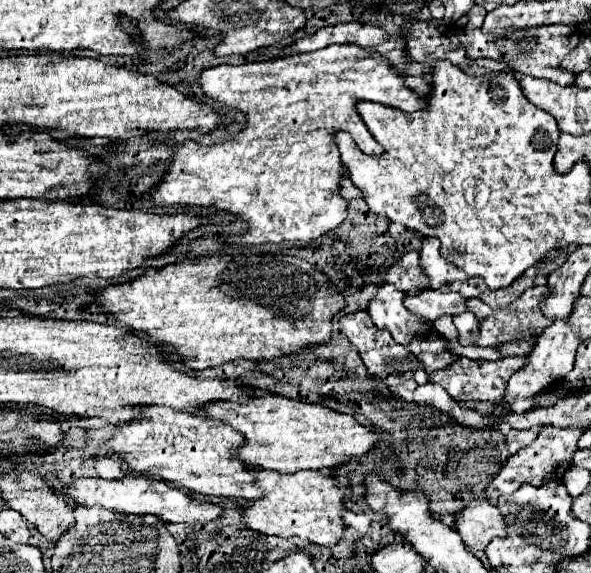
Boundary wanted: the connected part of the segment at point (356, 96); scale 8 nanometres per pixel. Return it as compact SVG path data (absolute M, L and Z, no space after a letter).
M355 43L329 45L313 53L299 53L279 57L273 61L245 63L245 65L219 65L201 71L199 85L205 95L225 105L233 105L249 115L247 127L233 141L225 141L213 147L201 147L195 141L185 141L175 147L169 173L151 191L155 205L201 205L217 207L241 215L249 223L249 231L243 237L233 237L241 245L281 243L281 241L311 241L333 229L337 229L345 217L349 203L341 197L341 179L345 167L335 143L337 131L347 131L357 147L367 155L381 155L383 147L373 139L365 127L357 103L377 101L403 111L425 109L425 99L409 89L403 75L391 67L389 59L381 57L373 49L363 49Z

